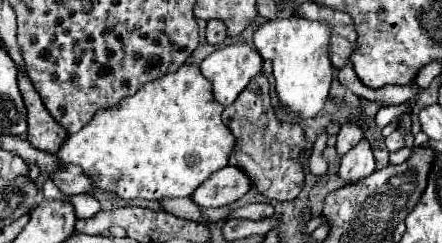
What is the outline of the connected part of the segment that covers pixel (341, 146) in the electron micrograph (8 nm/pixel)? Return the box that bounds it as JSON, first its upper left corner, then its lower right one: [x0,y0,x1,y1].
[336,124,362,156]

